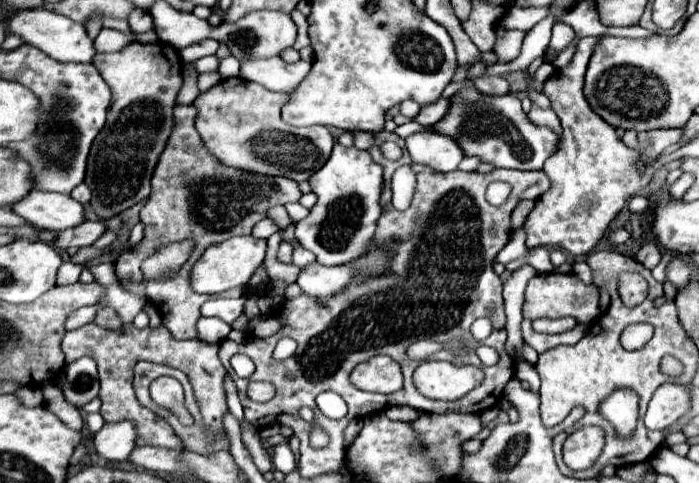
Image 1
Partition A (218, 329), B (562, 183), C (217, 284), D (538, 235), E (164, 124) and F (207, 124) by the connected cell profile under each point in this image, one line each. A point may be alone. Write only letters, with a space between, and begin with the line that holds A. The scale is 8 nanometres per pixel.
A
B D
C
E
F

